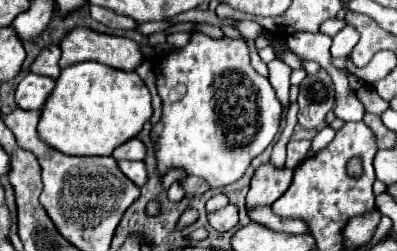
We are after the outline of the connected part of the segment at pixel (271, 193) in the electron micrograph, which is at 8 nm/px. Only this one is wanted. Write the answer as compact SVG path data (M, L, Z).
M271 163L259 167L251 179L245 209L253 211L255 207L275 203L287 191L291 177L293 177L291 169L275 169Z

